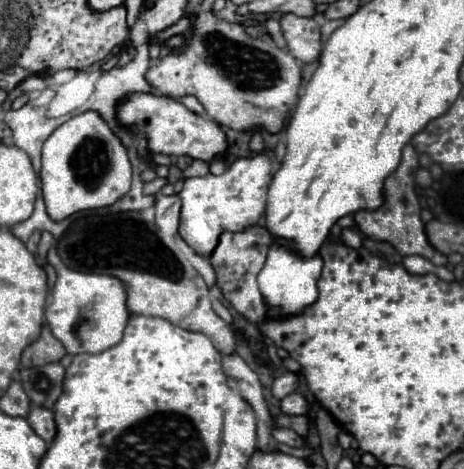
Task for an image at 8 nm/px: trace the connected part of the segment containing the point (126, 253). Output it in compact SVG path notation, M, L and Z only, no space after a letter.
M92 211L78 217L56 247L60 259L70 269L82 273L88 269L90 273L108 273L118 277L126 285L128 311L132 315L162 317L186 331L204 333L222 355L232 355L236 351L236 337L214 313L204 279L172 239L164 237L162 241L158 237L156 223L144 213L128 211L110 215L106 211Z

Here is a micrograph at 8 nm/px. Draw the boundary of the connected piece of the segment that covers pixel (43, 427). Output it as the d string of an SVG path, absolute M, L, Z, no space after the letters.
M32 407L30 415L28 415L28 423L36 431L36 435L40 435L46 443L54 441L54 437L56 437L56 423L54 423L54 413L50 409Z

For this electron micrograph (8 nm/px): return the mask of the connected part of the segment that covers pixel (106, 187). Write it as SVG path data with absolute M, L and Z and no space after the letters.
M84 111L64 121L42 147L42 197L52 221L74 213L110 207L120 201L132 183L132 165L122 141L112 133L98 111Z

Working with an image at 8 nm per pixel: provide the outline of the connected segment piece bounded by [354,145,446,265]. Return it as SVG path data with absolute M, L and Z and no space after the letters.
M406 145L404 151L402 151L402 163L384 181L382 195L386 195L386 201L374 211L368 211L368 209L356 211L354 221L366 237L372 237L376 241L388 241L402 255L422 255L428 261L432 261L434 265L444 265L446 257L442 253L438 253L434 247L430 247L426 233L424 233L424 223L420 221L420 203L418 203L418 197L414 193L414 189L416 189L416 183L414 183L416 169L418 169L418 153L412 145Z

